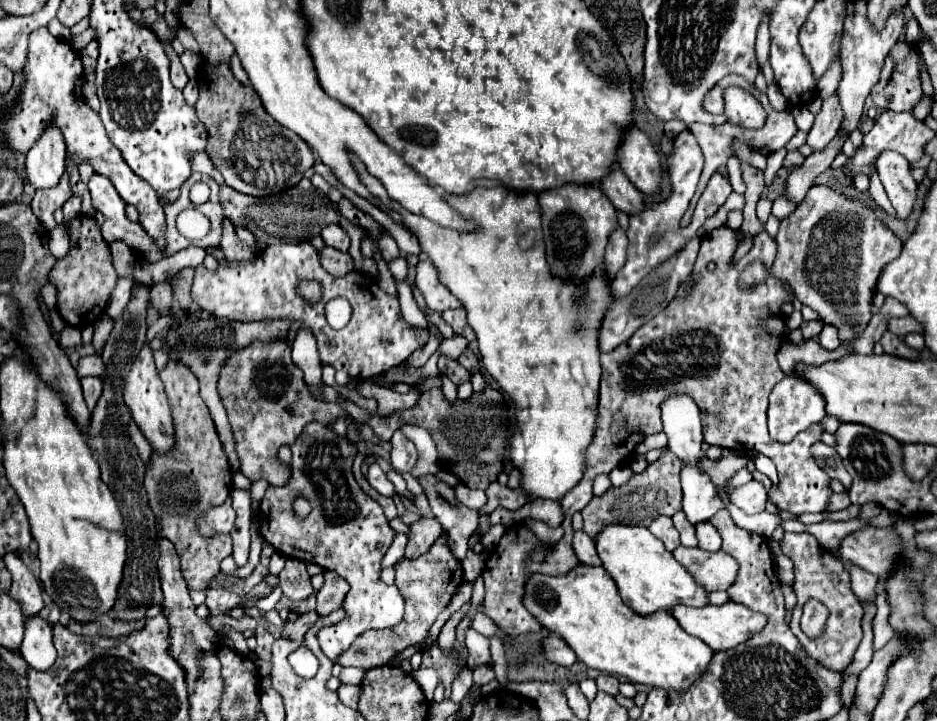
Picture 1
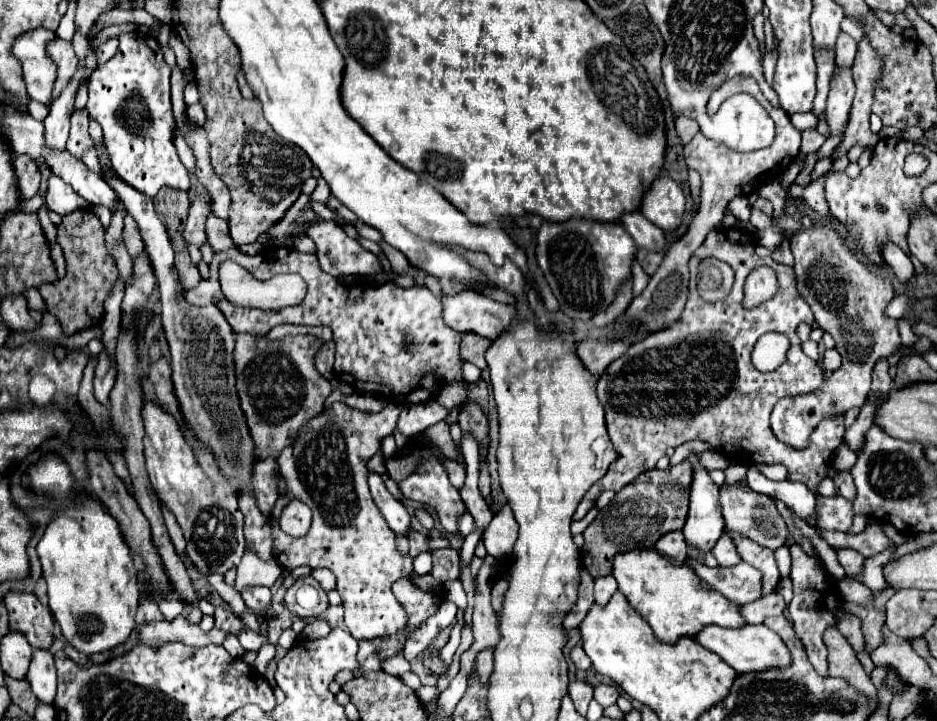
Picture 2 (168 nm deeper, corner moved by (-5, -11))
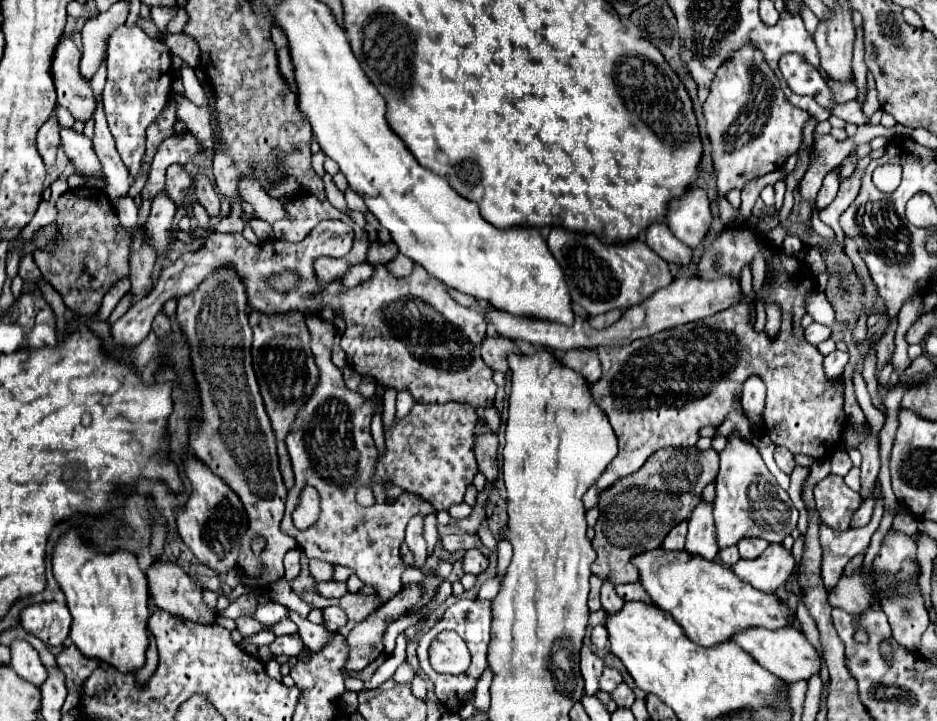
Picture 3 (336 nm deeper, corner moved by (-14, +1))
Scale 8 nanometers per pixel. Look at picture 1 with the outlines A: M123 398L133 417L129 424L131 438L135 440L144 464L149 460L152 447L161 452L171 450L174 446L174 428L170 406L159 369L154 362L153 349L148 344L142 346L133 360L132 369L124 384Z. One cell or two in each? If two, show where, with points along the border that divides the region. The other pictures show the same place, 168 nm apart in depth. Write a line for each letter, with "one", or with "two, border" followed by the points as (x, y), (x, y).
A: two, border (133, 419), (135, 425), (152, 446)

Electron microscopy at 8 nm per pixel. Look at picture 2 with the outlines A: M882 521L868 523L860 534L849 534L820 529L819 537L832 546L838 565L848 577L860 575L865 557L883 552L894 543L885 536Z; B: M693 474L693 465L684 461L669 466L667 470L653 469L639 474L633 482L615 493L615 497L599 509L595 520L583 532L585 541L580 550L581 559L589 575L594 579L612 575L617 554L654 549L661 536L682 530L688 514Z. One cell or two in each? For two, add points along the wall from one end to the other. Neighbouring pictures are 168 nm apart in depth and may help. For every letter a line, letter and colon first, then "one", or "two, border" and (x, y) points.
A: two, border (832, 547), (852, 547), (864, 557)
B: one

